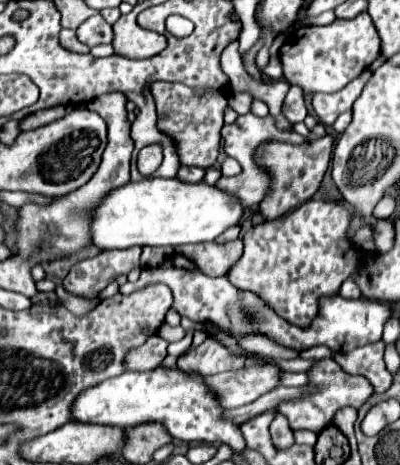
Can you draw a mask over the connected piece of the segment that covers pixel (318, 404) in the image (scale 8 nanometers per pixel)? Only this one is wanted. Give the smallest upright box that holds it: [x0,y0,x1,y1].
[277,358,375,432]

